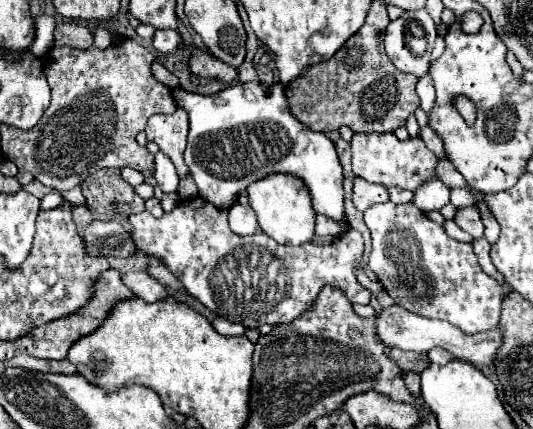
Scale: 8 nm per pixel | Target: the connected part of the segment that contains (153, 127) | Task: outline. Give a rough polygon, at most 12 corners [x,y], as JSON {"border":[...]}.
{"border":[[154,114],[146,136],[174,162],[178,176],[188,174],[182,158],[188,114]]}

